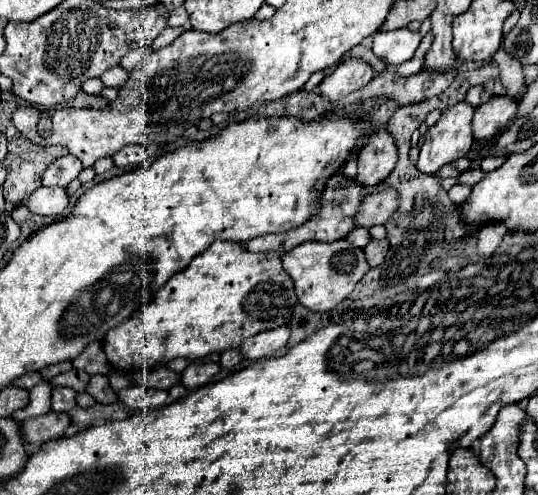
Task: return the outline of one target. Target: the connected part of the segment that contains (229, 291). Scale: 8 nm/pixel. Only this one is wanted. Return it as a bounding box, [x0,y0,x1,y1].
[103,240,297,370]

